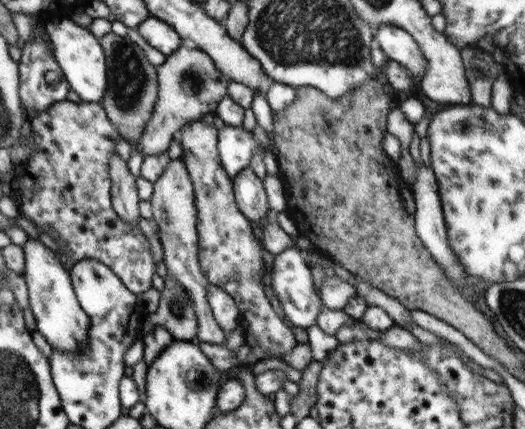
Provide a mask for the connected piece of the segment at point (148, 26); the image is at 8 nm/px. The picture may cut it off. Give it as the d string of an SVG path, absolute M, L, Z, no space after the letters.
M150 16L136 27L141 39L160 51L165 57L170 56L180 45L182 39L175 29L164 20Z

